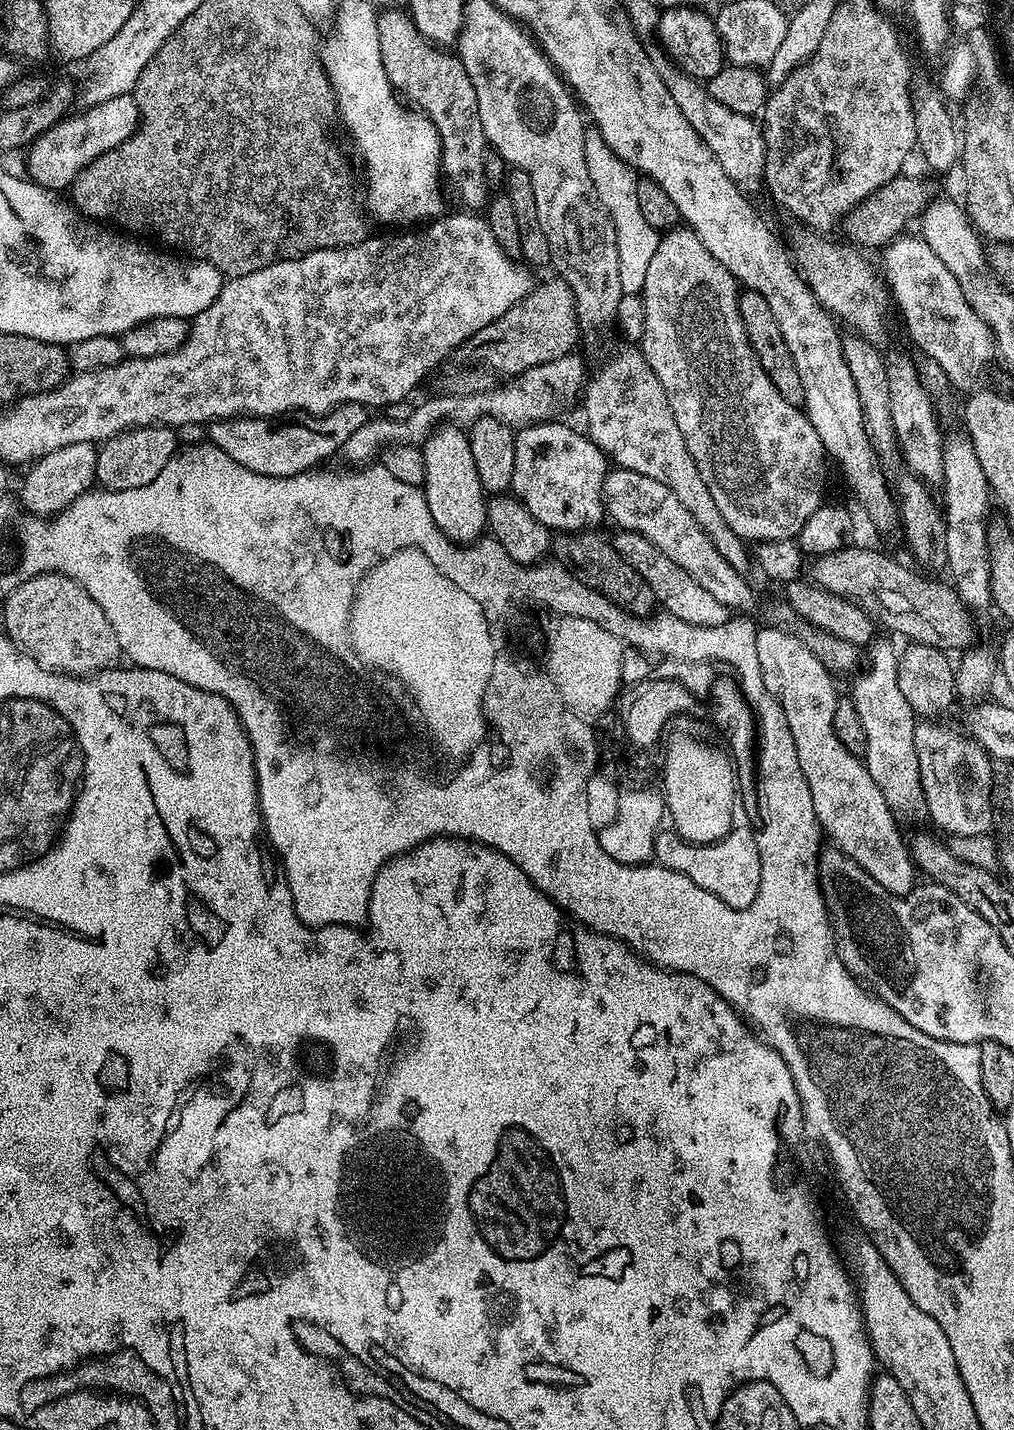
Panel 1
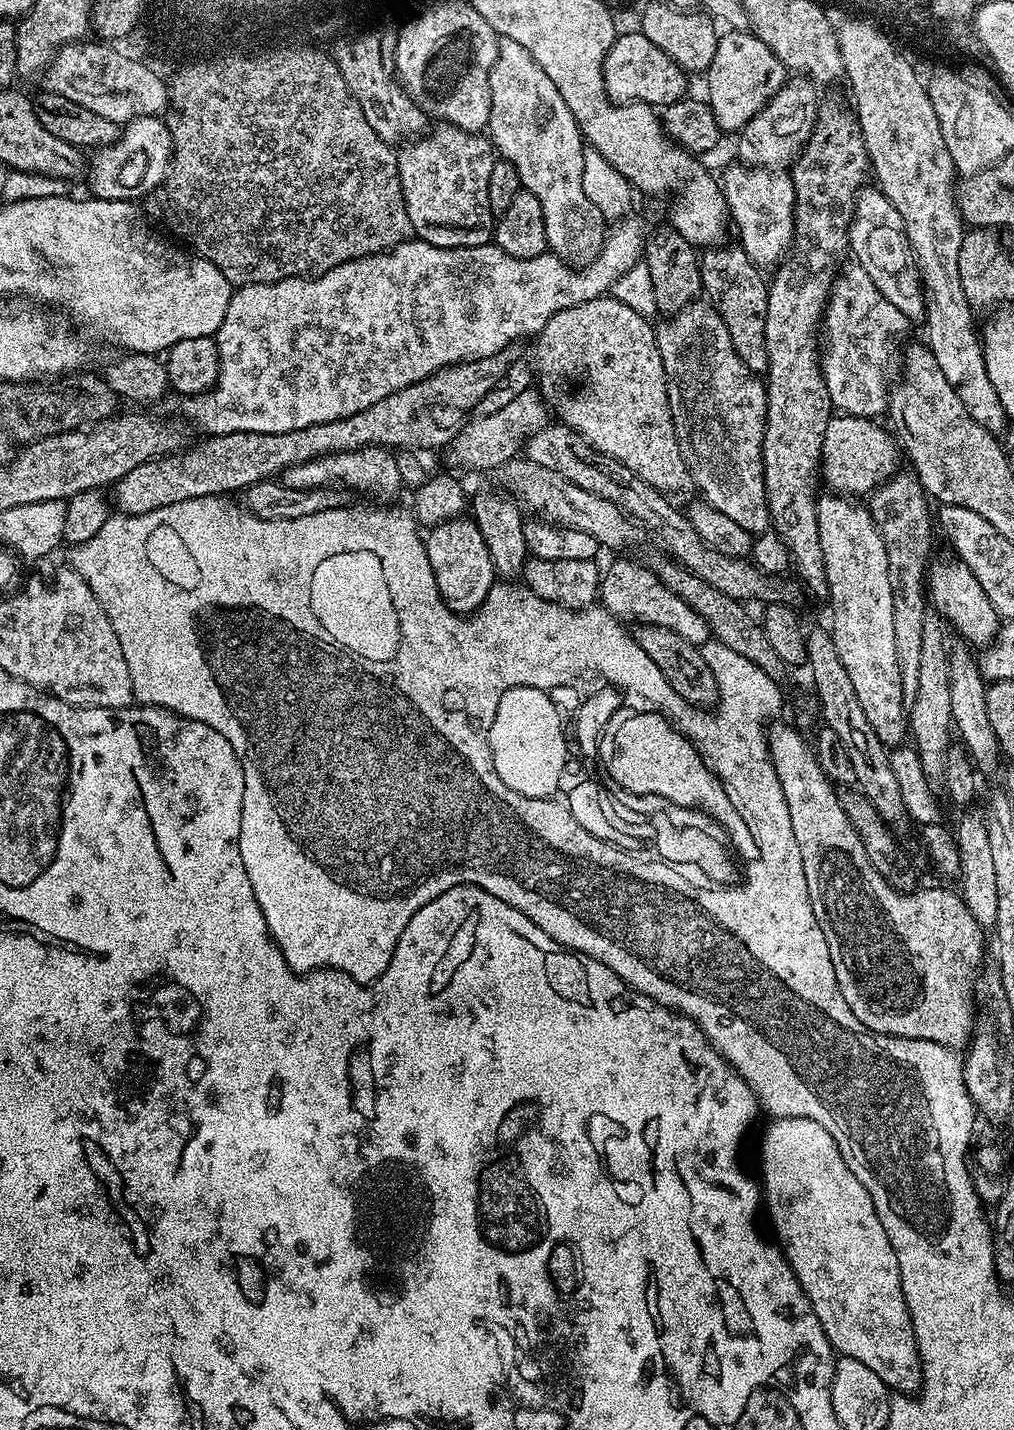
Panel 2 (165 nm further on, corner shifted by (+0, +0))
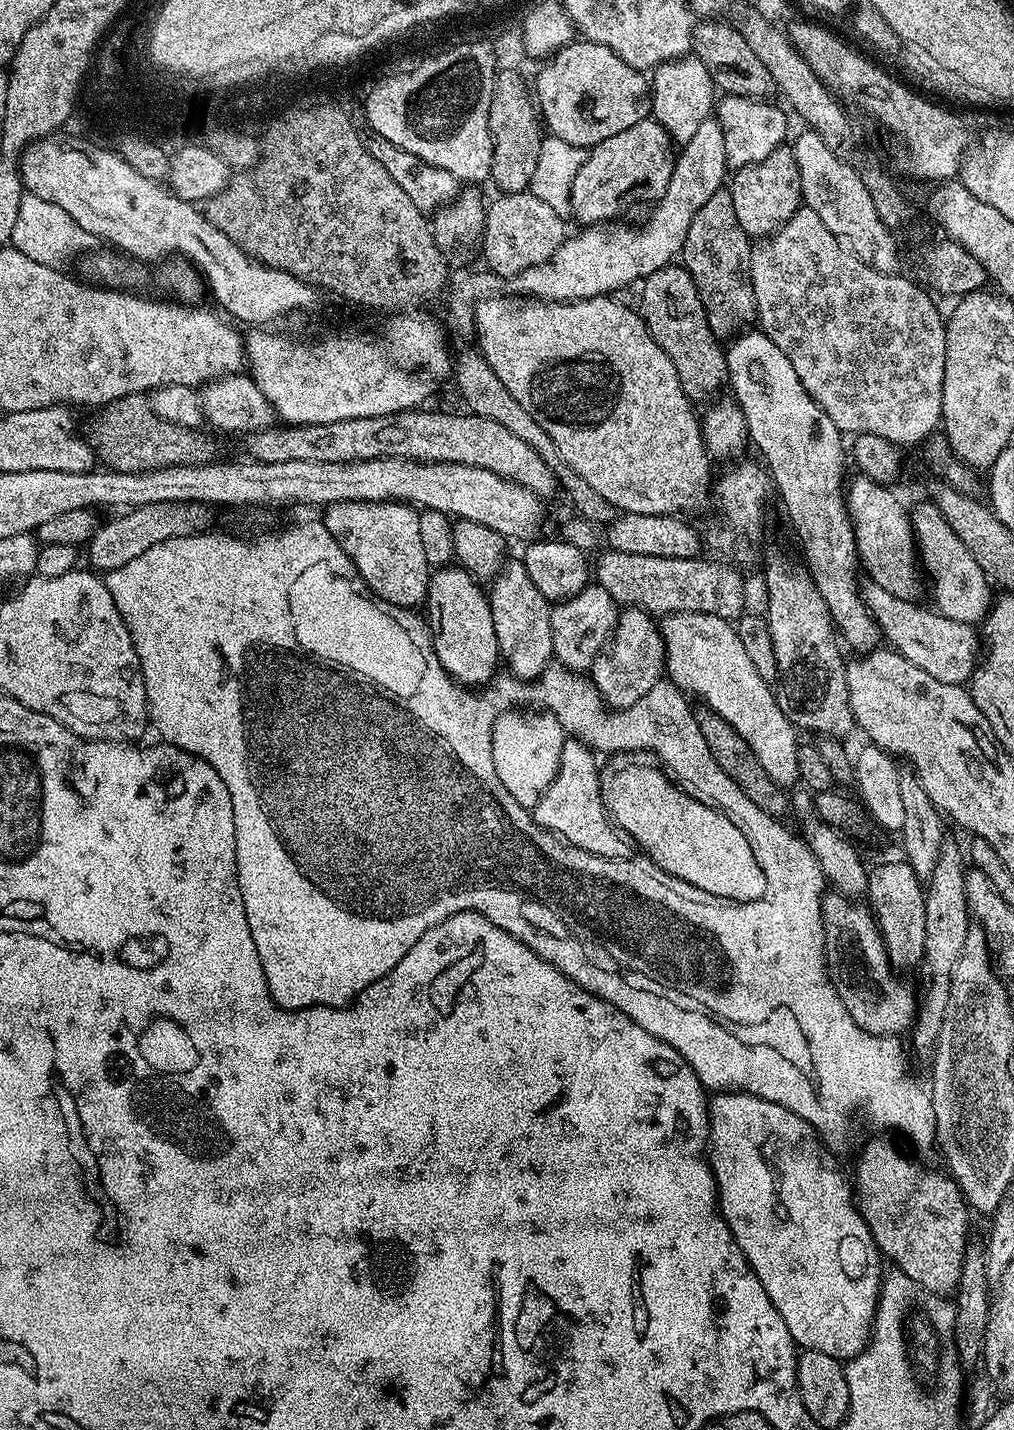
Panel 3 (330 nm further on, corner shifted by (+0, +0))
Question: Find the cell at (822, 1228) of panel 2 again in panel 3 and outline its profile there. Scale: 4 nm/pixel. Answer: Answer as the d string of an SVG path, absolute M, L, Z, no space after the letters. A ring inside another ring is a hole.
M724 1090L713 1095L708 1102L708 1147L706 1159L712 1169L712 1176L716 1180L716 1198L720 1215L730 1226L746 1262L758 1274L758 1282L762 1282L762 1290L774 1302L774 1310L782 1314L782 1322L786 1322L786 1330L790 1330L792 1341L801 1349L809 1352L830 1354L835 1360L847 1362L853 1360L864 1351L872 1334L872 1320L876 1316L876 1303L880 1300L880 1286L882 1283L882 1257L877 1248L866 1222L862 1218L860 1209L856 1207L854 1188L846 1177L840 1173L836 1160L828 1152L823 1139L814 1131L812 1125L806 1123L798 1114L786 1110L786 1106L778 1106L778 1102L766 1102L749 1092Z

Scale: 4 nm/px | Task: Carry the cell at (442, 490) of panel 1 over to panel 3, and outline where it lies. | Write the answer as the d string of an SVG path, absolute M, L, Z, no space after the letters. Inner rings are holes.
M459 566L437 568L428 578L427 608L426 623L432 633L434 654L438 654L440 665L461 686L487 685L493 679L492 674L500 660L500 647L498 646L498 638L494 634L494 618L490 614L488 594L482 587L481 581L471 576L465 568Z

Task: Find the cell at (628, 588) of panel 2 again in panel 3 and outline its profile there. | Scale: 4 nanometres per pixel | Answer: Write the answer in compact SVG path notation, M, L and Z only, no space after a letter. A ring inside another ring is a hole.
M625 607L617 615L616 631L612 633L606 655L590 669L590 679L600 692L600 697L604 699L604 703L608 705L609 709L629 708L634 702L638 702L638 698L642 698L642 694L649 692L650 686L661 683L664 671L664 639L660 636L657 621L649 613L643 612L641 608Z

